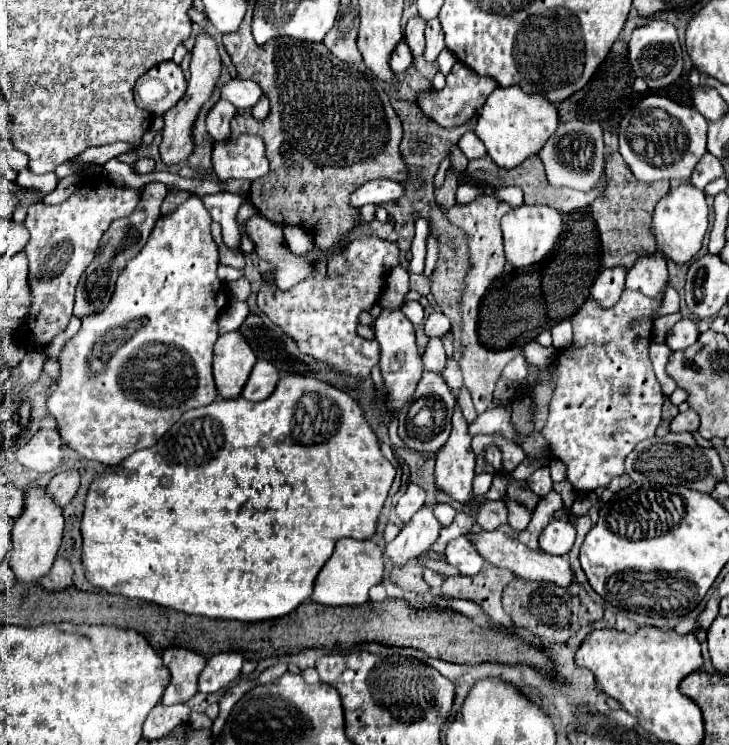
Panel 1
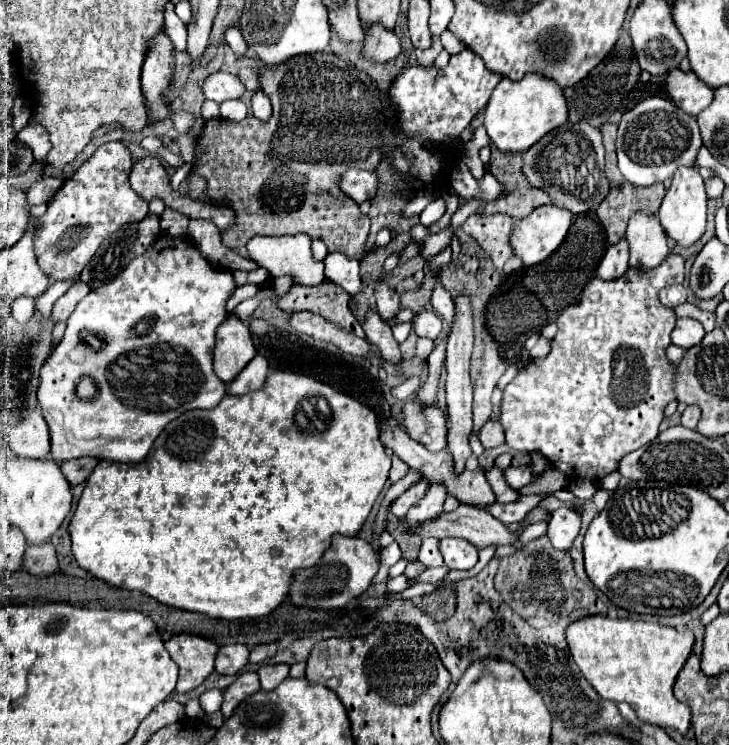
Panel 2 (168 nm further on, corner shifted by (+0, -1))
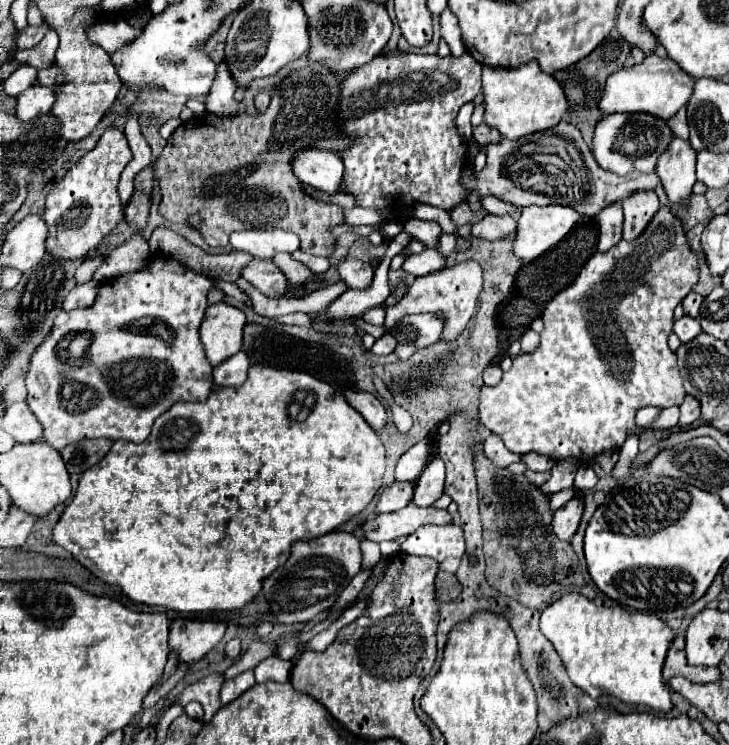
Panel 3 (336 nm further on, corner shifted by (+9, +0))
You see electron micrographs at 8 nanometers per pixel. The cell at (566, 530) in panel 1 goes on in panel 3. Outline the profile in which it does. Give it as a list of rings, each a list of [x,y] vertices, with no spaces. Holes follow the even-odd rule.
[[[579,498],[569,500],[565,506],[561,506],[559,510],[553,512],[553,520],[551,520],[553,534],[559,540],[567,540],[569,542],[573,538],[577,526],[579,526],[581,514],[583,514],[583,502]]]

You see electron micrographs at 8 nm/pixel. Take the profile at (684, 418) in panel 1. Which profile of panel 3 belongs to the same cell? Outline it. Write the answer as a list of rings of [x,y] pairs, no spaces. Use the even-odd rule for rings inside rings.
[[[685,396],[683,404],[679,406],[681,408],[681,418],[679,418],[679,426],[691,426],[697,422],[699,418],[699,402],[695,402],[695,398],[691,396]]]

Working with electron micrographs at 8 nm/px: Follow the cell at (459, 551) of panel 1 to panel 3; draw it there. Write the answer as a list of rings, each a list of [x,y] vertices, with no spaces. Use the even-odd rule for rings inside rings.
[[[455,524],[421,526],[401,542],[401,550],[405,554],[429,556],[435,558],[437,562],[443,562],[445,558],[463,558],[465,554],[463,530]]]

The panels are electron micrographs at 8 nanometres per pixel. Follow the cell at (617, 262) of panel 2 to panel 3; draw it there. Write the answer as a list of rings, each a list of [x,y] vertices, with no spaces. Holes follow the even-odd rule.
[[[621,204],[605,206],[597,216],[597,224],[599,224],[599,232],[601,232],[597,250],[601,254],[605,254],[615,246],[615,242],[621,240],[621,224],[623,224]]]

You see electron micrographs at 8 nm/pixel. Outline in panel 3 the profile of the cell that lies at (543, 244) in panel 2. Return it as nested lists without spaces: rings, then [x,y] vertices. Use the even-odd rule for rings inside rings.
[[[569,206],[521,208],[521,216],[517,220],[517,234],[513,240],[515,256],[523,262],[539,258],[579,222],[581,214]]]

